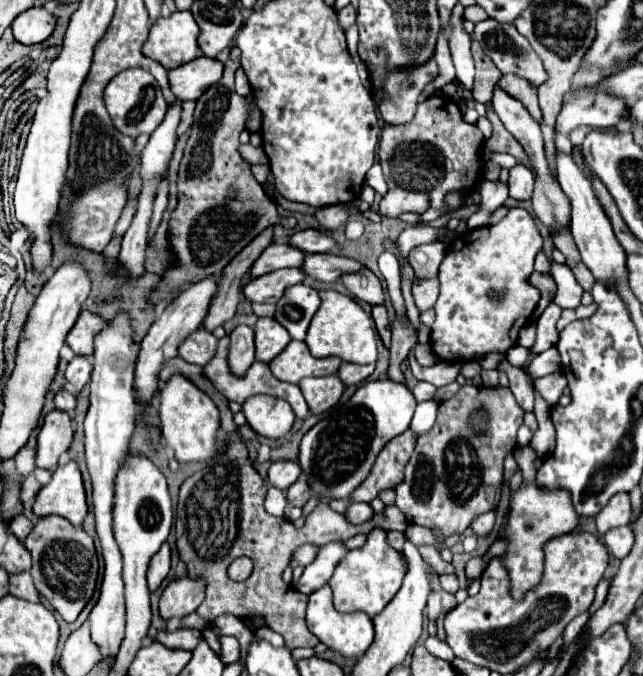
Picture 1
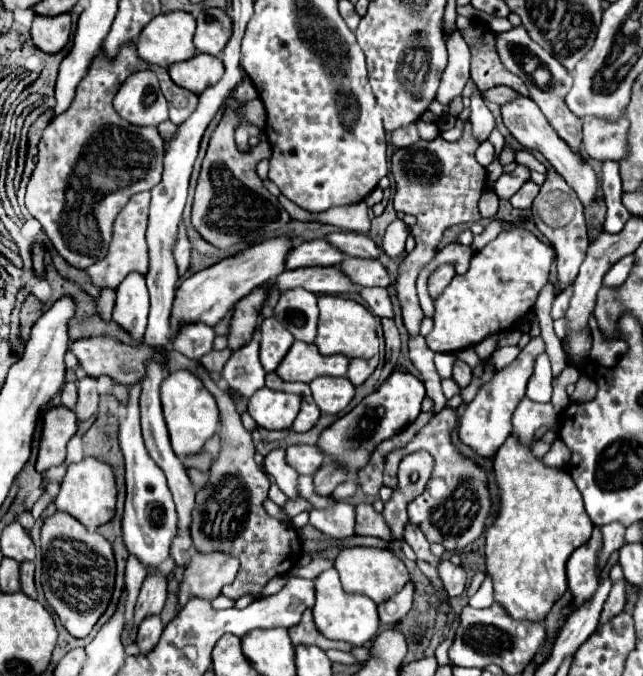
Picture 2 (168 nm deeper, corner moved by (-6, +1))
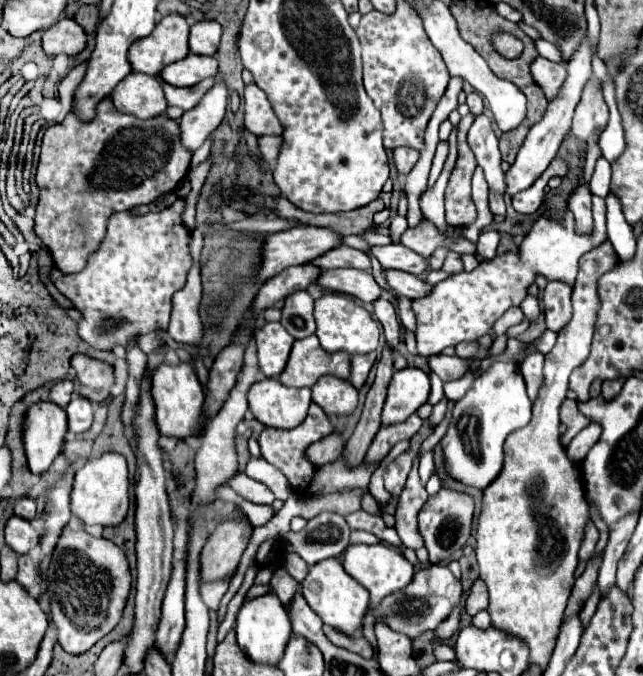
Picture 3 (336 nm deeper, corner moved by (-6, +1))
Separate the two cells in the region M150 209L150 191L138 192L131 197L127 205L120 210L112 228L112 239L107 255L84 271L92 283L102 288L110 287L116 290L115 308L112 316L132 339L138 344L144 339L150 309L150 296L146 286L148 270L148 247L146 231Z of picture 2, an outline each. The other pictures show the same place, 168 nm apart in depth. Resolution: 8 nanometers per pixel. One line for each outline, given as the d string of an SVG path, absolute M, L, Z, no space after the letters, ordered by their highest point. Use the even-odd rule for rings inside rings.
M150 191L138 192L131 197L127 205L120 210L112 228L112 239L107 255L84 271L90 277L92 283L102 288L117 289L119 283L130 272L139 271L146 275L148 270L148 247L146 231L148 225L148 213L150 209Z
M139 271L130 272L115 290L114 322L129 333L132 343L138 344L144 339L150 309L145 275Z

